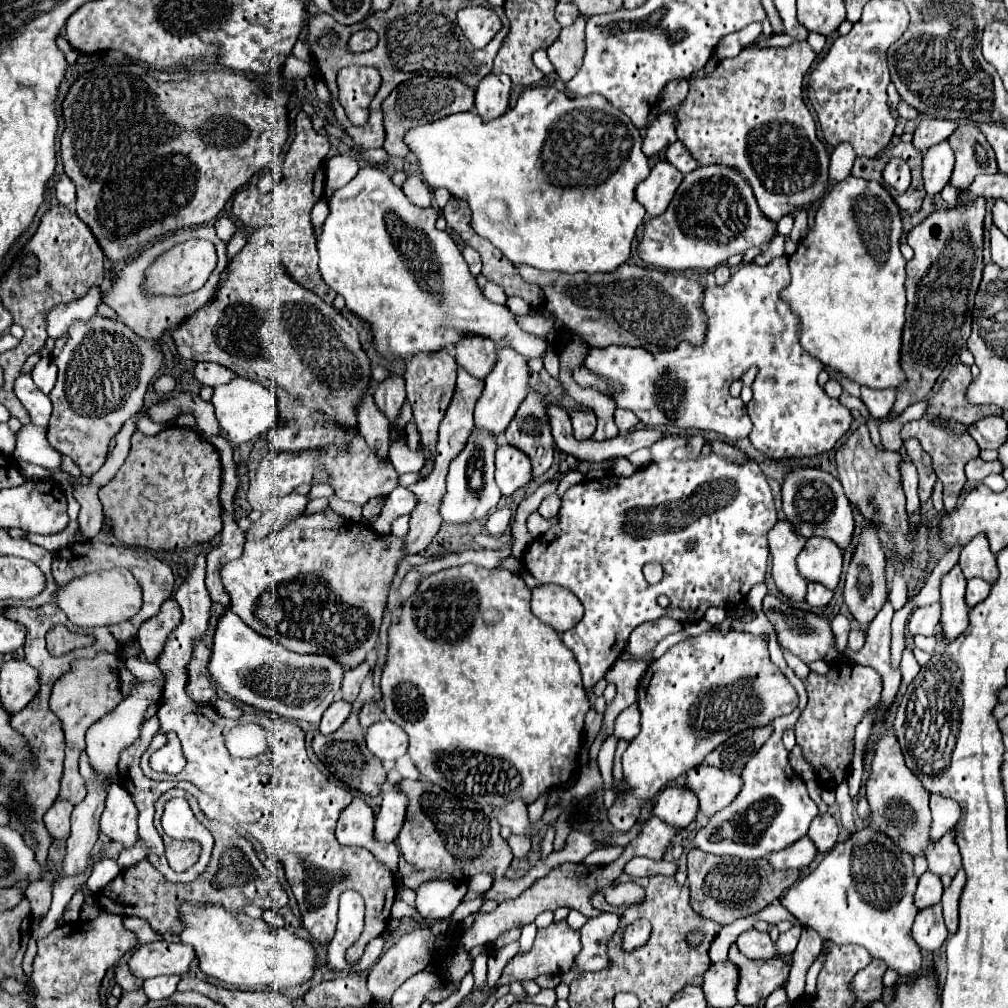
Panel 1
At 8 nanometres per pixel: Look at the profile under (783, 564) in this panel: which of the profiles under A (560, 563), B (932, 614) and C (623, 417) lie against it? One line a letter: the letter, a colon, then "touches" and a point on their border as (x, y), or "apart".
A: touches (767, 537)
B: apart
C: apart

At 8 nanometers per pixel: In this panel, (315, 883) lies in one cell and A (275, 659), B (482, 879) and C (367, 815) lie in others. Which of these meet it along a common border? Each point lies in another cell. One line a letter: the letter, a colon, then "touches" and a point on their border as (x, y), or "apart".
A: touches (282, 717)
B: apart
C: touches (358, 846)

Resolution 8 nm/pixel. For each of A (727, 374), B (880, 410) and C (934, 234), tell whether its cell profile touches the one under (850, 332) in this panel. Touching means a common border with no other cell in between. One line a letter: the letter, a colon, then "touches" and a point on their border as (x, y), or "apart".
A: touches (797, 315)
B: touches (876, 388)
C: touches (903, 329)

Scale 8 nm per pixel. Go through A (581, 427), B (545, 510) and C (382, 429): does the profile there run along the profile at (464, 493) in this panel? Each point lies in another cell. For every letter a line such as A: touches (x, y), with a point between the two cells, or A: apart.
A: apart
B: apart
C: apart

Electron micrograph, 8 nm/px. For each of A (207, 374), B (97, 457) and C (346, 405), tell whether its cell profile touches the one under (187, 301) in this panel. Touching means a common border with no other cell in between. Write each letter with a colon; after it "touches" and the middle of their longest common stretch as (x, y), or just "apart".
A: apart
B: touches (137, 332)
C: touches (190, 316)

